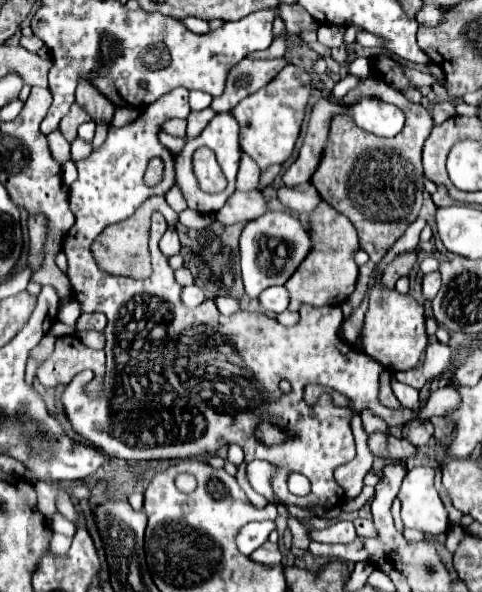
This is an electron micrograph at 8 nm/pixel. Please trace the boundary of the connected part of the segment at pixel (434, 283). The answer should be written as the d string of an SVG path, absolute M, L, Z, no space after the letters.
M432 272L424 276L424 284L422 284L422 292L426 296L426 300L432 300L440 290L440 274Z

